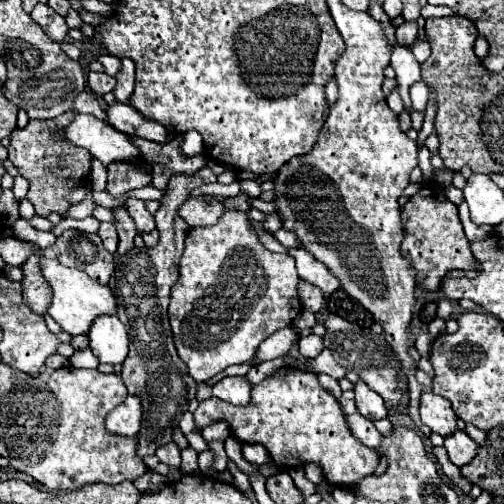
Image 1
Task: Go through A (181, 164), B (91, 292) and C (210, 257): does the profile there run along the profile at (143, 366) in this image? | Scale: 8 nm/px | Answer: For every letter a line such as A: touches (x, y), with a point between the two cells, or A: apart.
A: touches (184, 175)
B: touches (113, 297)
C: touches (171, 330)

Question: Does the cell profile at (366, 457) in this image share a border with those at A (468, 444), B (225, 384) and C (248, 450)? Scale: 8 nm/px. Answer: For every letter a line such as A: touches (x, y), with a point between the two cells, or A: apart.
A: apart
B: touches (234, 403)
C: touches (263, 447)

